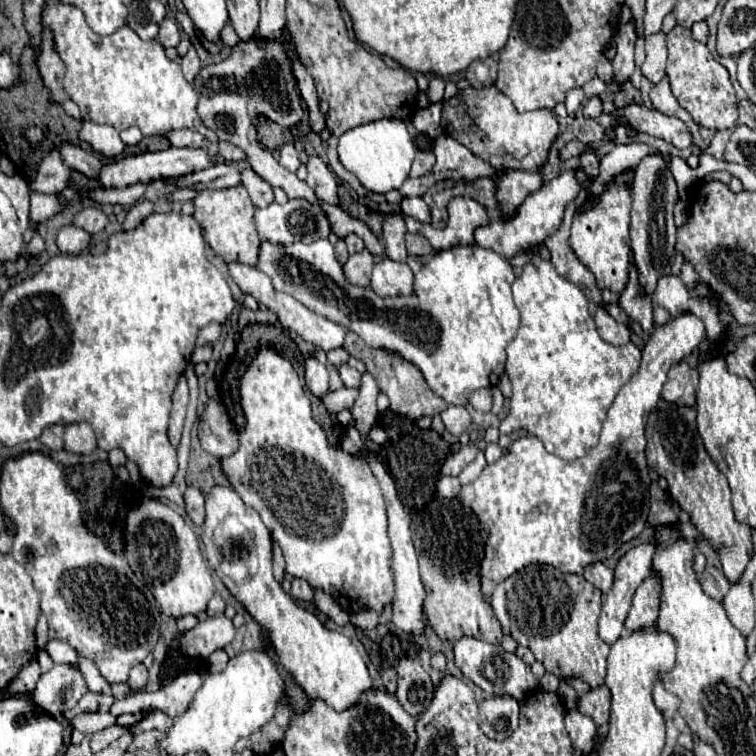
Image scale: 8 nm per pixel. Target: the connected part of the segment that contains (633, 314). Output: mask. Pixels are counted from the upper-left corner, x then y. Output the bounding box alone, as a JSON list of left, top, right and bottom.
[619,267,653,331]

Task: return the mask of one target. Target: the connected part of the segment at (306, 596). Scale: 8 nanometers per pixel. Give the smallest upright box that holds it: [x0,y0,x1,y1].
[291,579,313,601]

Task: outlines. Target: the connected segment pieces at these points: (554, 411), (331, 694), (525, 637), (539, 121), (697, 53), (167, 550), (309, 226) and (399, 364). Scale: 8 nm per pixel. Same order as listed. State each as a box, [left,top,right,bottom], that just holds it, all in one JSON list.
[[501,255,641,461],[203,487,373,711],[491,569,609,687],[441,85,557,169],[667,25,737,131],[125,499,215,617],[255,199,331,245],[345,331,447,419]]

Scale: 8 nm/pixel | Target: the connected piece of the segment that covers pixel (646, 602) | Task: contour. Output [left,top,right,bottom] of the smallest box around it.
[625,573,659,633]

